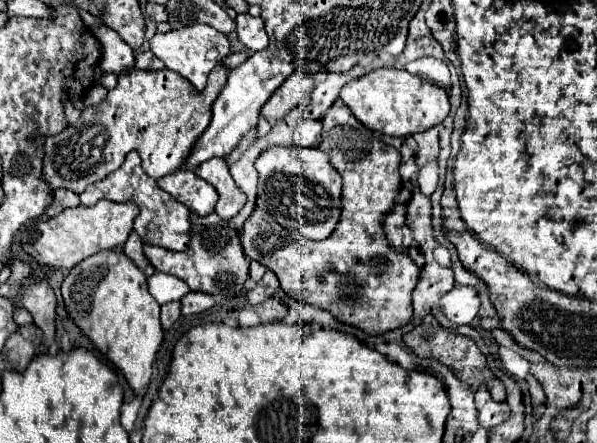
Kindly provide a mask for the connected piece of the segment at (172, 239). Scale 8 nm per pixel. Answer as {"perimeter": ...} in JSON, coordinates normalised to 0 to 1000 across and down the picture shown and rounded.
{"perimeter":[[[219,341],[213,350],[213,359],[206,363],[203,381],[186,391],[176,409],[156,413],[149,418],[136,440],[136,458],[139,463],[159,463],[166,449],[189,449],[189,454],[219,454],[226,463],[233,463],[236,481],[226,499],[226,521],[229,530],[240,540],[240,549],[250,553],[266,553],[276,562],[290,562],[290,567],[310,567],[313,549],[317,549],[317,517],[320,517],[320,476],[296,458],[296,449],[290,449],[290,440],[276,436],[260,404],[253,404],[240,377],[236,377],[236,354],[229,341]]]}

